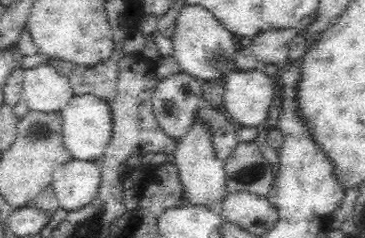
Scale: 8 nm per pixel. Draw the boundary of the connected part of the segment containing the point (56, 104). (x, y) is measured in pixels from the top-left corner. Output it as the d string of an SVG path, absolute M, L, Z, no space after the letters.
M36 64L22 70L23 91L21 99L28 108L44 112L61 111L70 104L72 83L54 64Z

